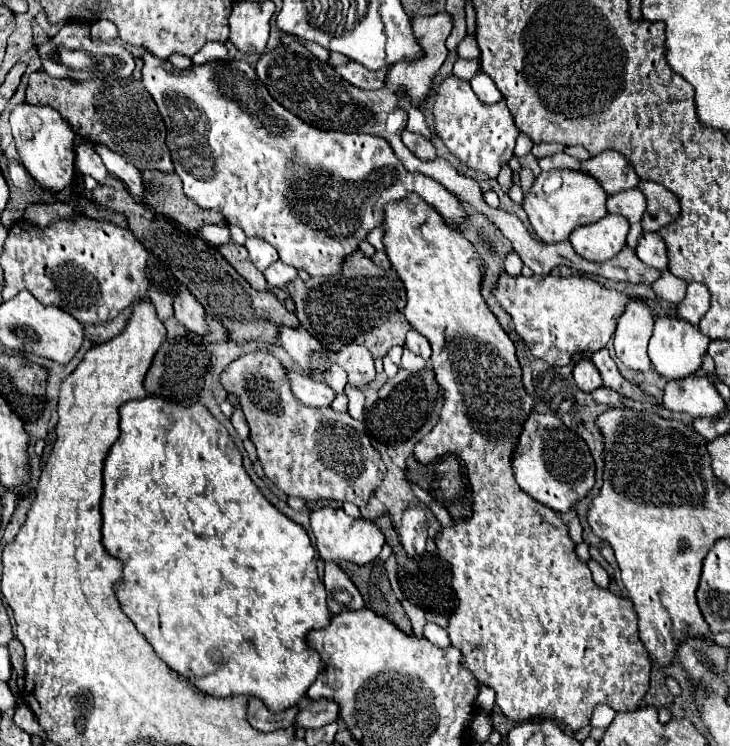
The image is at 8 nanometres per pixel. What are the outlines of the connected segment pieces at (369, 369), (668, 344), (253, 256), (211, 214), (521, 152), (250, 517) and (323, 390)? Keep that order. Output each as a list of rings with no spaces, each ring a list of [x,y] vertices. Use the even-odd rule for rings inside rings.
[[[342,346],[342,350],[336,354],[336,362],[346,370],[348,374],[348,384],[350,386],[366,386],[374,380],[374,358],[364,346]]]
[[[656,316],[654,322],[654,334],[650,338],[648,344],[648,356],[652,360],[654,370],[664,378],[664,380],[682,380],[688,376],[694,376],[700,366],[702,366],[702,358],[708,352],[708,344],[710,338],[704,336],[696,326],[684,322],[684,320],[676,320],[676,318],[662,318]]]
[[[248,238],[244,246],[246,246],[248,254],[250,254],[250,262],[252,262],[260,272],[264,272],[272,262],[278,260],[276,248],[272,248],[272,246],[270,246],[266,240],[262,240],[262,238]]]
[[[144,170],[144,204],[162,216],[198,232],[204,224],[226,224],[224,216],[216,210],[204,210],[196,206],[182,192],[180,178],[160,170]]]
[[[520,134],[518,136],[518,140],[516,140],[516,148],[514,148],[514,154],[520,158],[520,156],[526,156],[528,152],[530,152],[530,148],[532,148],[534,144],[530,142],[530,138],[526,136],[526,134]]]
[[[148,396],[144,400],[130,400],[120,406],[120,438],[112,444],[110,454],[103,466],[103,494],[101,498],[102,544],[108,554],[124,562],[124,580],[118,586],[118,598],[124,612],[132,618],[136,628],[152,644],[154,652],[178,674],[188,678],[198,690],[212,694],[216,698],[228,696],[254,696],[260,698],[272,712],[282,712],[294,708],[304,700],[308,686],[324,672],[324,662],[320,654],[308,646],[308,632],[324,628],[330,622],[330,612],[326,606],[326,590],[316,568],[316,550],[308,532],[274,508],[256,484],[250,480],[242,466],[242,454],[238,452],[228,430],[196,402],[189,407],[179,402],[166,402],[158,396]]]
[[[288,370],[288,378],[290,378],[290,384],[292,384],[292,392],[306,406],[314,406],[314,408],[330,406],[332,400],[336,398],[336,390],[332,390],[324,382],[316,382],[316,380],[312,380],[308,376],[302,376],[294,370]]]

